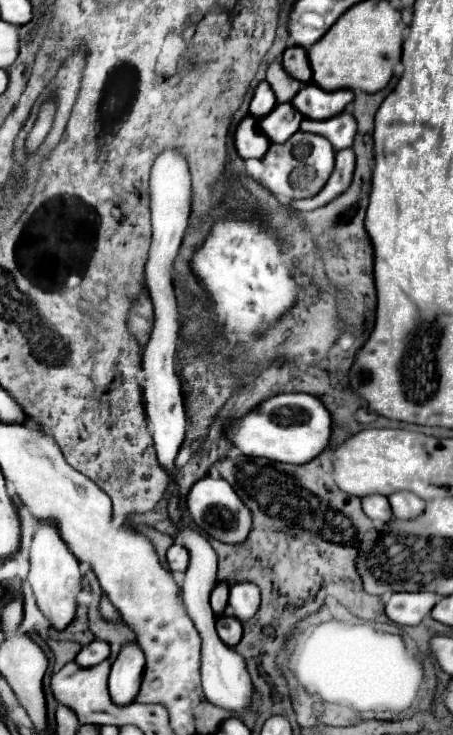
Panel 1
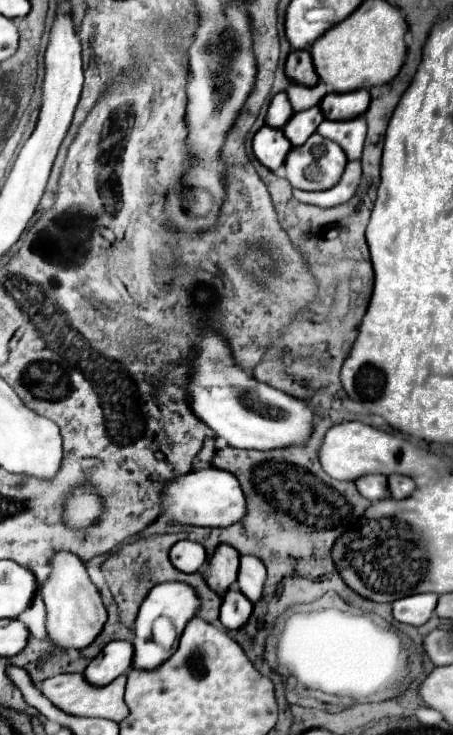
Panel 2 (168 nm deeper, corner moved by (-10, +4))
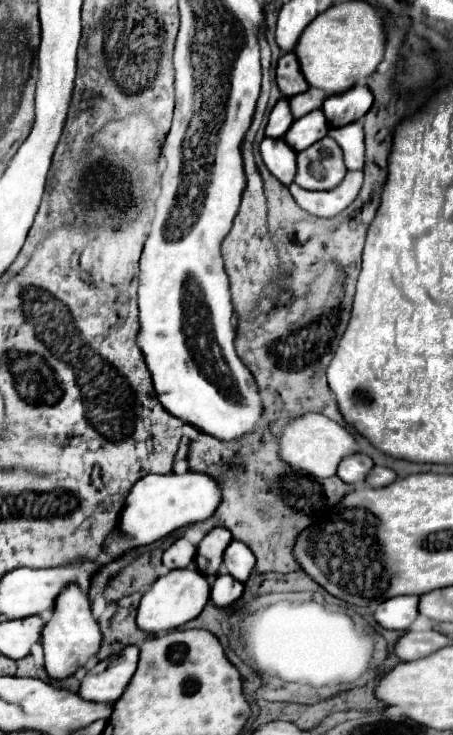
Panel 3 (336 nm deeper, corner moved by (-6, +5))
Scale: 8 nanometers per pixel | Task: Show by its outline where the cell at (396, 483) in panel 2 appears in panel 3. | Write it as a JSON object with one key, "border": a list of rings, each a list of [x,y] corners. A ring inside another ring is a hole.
{"border":[[[375,466],[375,470],[371,470],[371,474],[367,476],[365,486],[371,486],[371,488],[385,488],[385,486],[389,486],[389,484],[395,482],[395,480],[397,480],[397,474],[395,474],[391,468]]]}

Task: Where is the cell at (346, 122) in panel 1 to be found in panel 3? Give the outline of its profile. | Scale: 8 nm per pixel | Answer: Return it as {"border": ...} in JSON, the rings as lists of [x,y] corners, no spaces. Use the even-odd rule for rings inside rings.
{"border":[[[351,122],[341,128],[329,128],[327,136],[331,136],[345,154],[347,170],[361,170],[365,162],[365,144],[363,144],[363,124]]]}

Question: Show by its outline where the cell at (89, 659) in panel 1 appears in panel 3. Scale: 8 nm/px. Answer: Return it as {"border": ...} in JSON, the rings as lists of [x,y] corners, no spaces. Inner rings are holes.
{"border":[[[125,646],[119,654],[99,662],[93,670],[87,670],[79,696],[91,702],[115,702],[123,694],[127,682],[131,680],[139,660],[137,646]]]}

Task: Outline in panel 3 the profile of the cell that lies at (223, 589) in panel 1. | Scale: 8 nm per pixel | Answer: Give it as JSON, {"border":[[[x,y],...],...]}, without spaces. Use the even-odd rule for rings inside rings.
{"border":[[[215,528],[197,546],[197,554],[205,556],[209,560],[209,570],[207,570],[209,576],[217,576],[219,574],[221,564],[223,564],[223,550],[227,550],[231,540],[233,540],[233,536],[227,530]]]}

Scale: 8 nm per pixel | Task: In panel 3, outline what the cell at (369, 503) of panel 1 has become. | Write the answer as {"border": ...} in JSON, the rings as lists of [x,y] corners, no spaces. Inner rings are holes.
{"border":[[[353,454],[351,458],[345,458],[341,464],[339,464],[339,470],[337,470],[337,476],[347,482],[347,484],[363,484],[367,474],[371,472],[373,468],[373,460],[367,456],[367,454]]]}

